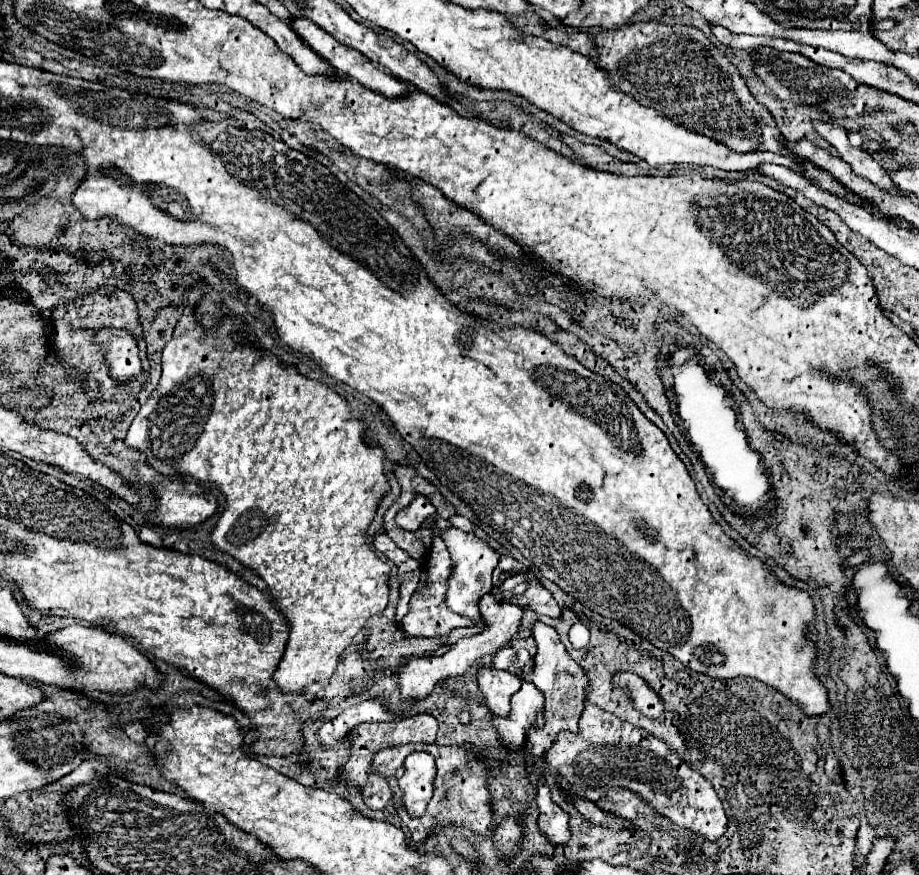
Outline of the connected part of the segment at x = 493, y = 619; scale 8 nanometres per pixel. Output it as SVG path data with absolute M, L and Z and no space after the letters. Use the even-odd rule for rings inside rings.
M485 595L479 603L481 607L481 615L483 619L487 621L487 627L475 635L475 637L465 637L465 639L459 639L453 647L449 647L447 653L443 653L441 657L439 655L431 655L431 657L421 657L421 659L409 659L407 663L401 665L399 669L399 689L401 689L401 697L409 699L409 701L417 701L417 699L423 699L425 695L429 695L435 687L437 681L441 679L447 679L447 677L457 677L457 675L463 675L469 667L489 659L493 653L497 653L497 649L505 647L509 643L509 639L517 633L517 627L519 627L519 621L523 617L523 611L521 607L517 605L505 605L505 603L497 603L493 599L493 595Z

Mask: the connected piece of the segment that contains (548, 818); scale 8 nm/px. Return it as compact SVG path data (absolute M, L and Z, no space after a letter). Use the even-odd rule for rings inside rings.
M541 779L539 787L537 787L537 805L539 805L539 829L547 835L547 839L553 845L563 845L569 837L569 815L565 811L561 811L561 807L557 807L551 801L551 793L547 783Z

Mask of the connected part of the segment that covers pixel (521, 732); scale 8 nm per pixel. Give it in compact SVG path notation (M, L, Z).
M523 681L521 689L513 695L509 715L503 719L493 719L493 725L509 747L525 745L527 731L541 723L541 691L537 691L537 687L527 681Z

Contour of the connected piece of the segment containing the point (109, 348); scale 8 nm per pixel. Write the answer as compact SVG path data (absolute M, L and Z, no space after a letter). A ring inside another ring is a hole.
M101 329L97 341L107 353L107 361L115 379L123 383L125 379L141 373L135 339L125 329Z

